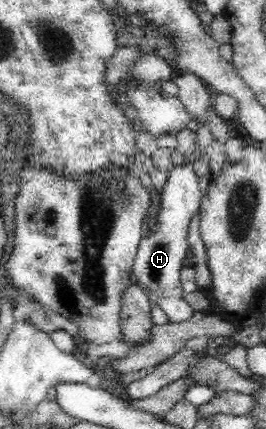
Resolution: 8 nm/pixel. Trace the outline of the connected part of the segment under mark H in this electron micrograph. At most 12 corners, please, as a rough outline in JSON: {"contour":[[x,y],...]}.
{"contour":[[191,158],[168,172],[132,278],[157,294],[167,323],[195,310],[179,274],[199,209]]}

